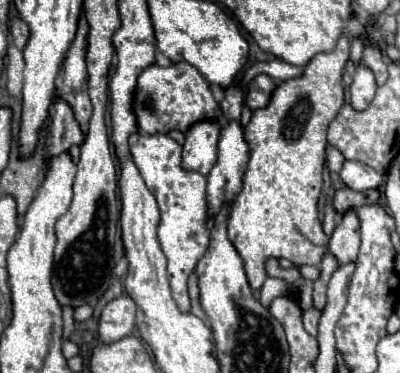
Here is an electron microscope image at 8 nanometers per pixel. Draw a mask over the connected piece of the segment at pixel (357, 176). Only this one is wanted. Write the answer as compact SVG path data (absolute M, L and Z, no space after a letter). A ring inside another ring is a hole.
M347 160L339 172L341 180L351 188L351 190L371 190L371 188L381 188L383 176L377 174L371 166L357 162L357 160Z

